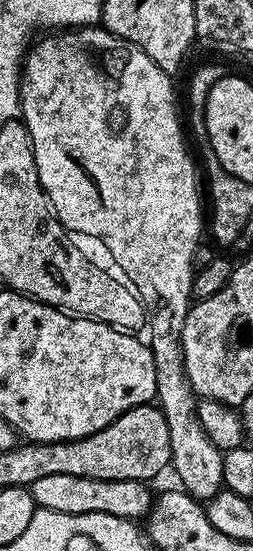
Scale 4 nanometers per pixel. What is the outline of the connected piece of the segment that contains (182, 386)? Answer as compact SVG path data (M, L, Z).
M93 24L91 26L81 26L79 28L64 28L59 32L48 32L43 35L44 38L40 43L37 41L35 44L29 45L28 52L24 56L22 63L22 69L20 72L20 112L22 115L22 121L24 126L30 132L32 137L32 147L34 148L34 160L36 161L36 167L38 168L38 176L40 177L40 187L44 190L44 195L48 198L49 205L51 206L53 213L56 215L56 219L62 223L64 229L73 232L75 235L86 234L92 238L98 238L108 249L109 254L112 256L113 260L116 261L117 266L120 268L123 277L127 280L127 283L132 286L134 293L137 298L139 298L141 304L144 306L144 316L146 319L146 331L148 330L147 341L150 343L150 349L152 355L154 356L154 376L156 377L156 398L158 399L158 405L160 410L166 416L166 428L170 428L170 448L172 449L172 460L170 463L171 469L174 471L176 469L176 478L181 487L187 493L191 494L193 498L197 500L207 500L213 498L214 495L223 487L224 477L222 476L222 460L224 459L223 453L215 446L215 444L210 440L210 436L206 436L206 432L202 428L200 423L200 417L196 411L196 404L198 401L198 395L192 391L192 386L188 382L188 377L184 371L184 357L182 356L182 328L186 324L186 316L190 309L190 299L192 298L192 279L194 277L194 267L192 261L196 255L197 246L201 245L202 238L200 238L200 229L205 229L206 218L200 215L200 194L202 198L202 190L196 187L196 170L198 174L198 166L192 163L192 158L188 155L188 150L184 147L184 134L180 131L180 118L176 115L176 94L172 91L173 79L162 72L162 68L158 68L158 64L154 64L154 60L150 60L150 56L146 56L146 52L142 52L134 44L130 44L126 40L122 40L118 36L114 36L110 31L101 28L99 25Z

